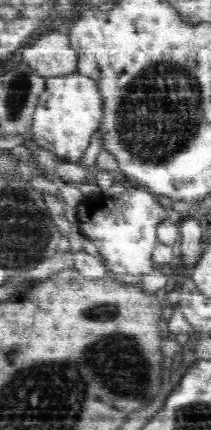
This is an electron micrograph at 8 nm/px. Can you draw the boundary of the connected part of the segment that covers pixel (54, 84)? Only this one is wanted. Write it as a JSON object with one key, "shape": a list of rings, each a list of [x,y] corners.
{"shape":[[[77,71],[58,77],[47,78],[46,89],[40,94],[38,105],[33,115],[31,135],[37,147],[52,151],[61,161],[81,163],[81,158],[88,149],[92,136],[99,130],[103,116],[103,99],[96,82]]]}

